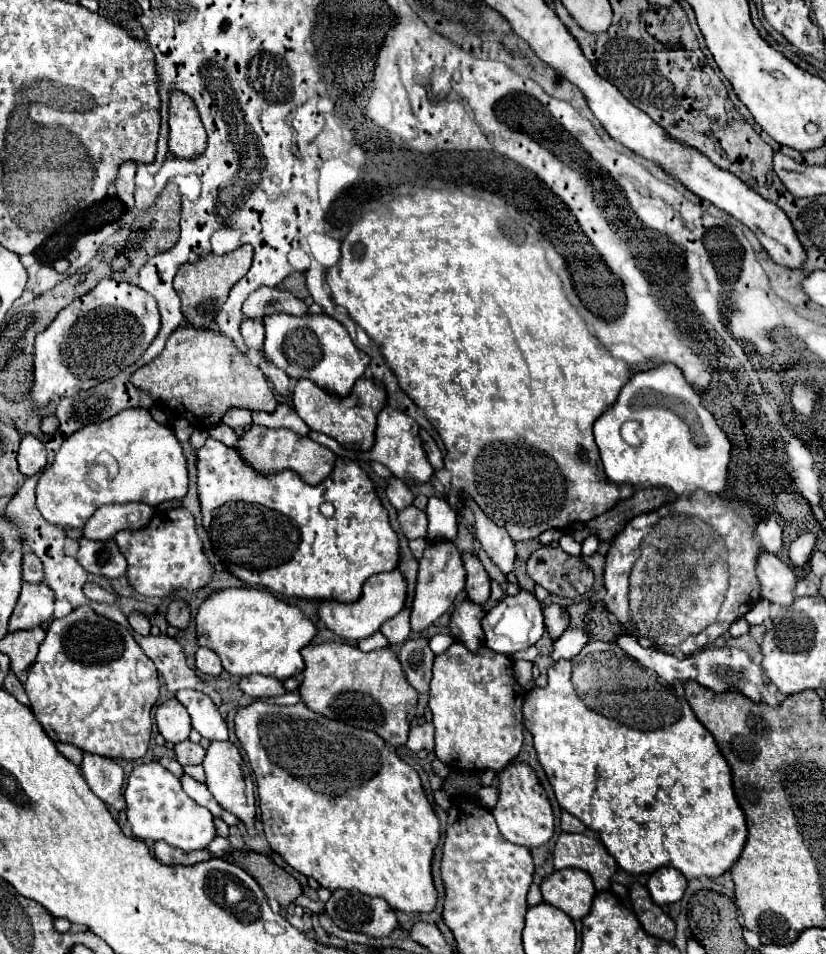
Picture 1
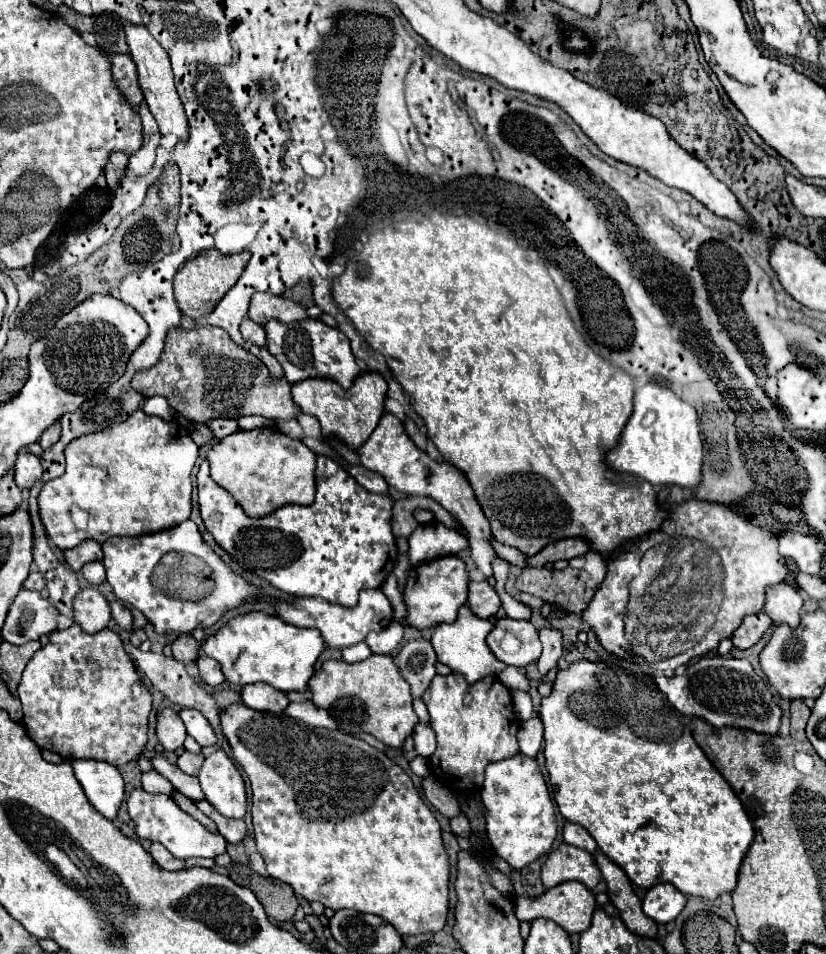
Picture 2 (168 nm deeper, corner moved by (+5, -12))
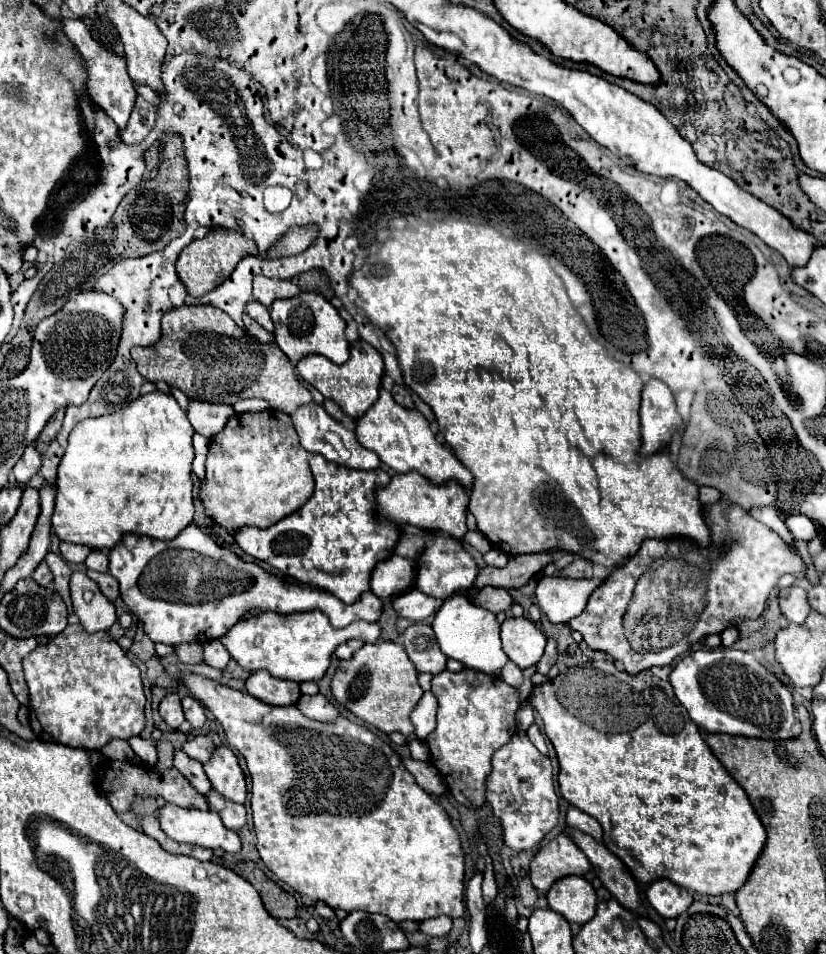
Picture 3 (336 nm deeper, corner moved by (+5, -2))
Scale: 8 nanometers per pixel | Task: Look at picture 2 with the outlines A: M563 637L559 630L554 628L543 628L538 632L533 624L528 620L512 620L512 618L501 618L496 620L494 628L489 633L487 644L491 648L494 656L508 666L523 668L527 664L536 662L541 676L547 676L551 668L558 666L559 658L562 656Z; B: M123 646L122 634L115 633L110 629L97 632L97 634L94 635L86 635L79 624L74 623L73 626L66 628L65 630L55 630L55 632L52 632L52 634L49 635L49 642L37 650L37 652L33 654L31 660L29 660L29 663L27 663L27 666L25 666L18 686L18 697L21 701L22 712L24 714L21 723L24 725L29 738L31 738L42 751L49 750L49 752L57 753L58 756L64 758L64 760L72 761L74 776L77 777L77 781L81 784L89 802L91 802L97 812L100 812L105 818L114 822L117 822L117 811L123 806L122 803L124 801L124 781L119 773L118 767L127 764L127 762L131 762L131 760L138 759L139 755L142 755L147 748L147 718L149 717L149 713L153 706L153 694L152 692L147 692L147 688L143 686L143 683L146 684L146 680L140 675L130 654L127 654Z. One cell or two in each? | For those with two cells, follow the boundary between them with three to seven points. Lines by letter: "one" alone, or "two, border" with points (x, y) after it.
A: two, border (538, 632), (541, 653), (536, 662)
B: two, border (72, 761), (78, 758), (89, 758), (112, 763), (117, 767)

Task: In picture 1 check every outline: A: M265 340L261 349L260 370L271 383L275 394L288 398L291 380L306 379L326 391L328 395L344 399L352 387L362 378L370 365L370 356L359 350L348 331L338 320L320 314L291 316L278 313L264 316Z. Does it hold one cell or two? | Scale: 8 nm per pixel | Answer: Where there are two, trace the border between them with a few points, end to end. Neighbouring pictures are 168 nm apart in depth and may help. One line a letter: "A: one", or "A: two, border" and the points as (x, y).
A: two, border (262, 354), (269, 363), (278, 367), (290, 380)

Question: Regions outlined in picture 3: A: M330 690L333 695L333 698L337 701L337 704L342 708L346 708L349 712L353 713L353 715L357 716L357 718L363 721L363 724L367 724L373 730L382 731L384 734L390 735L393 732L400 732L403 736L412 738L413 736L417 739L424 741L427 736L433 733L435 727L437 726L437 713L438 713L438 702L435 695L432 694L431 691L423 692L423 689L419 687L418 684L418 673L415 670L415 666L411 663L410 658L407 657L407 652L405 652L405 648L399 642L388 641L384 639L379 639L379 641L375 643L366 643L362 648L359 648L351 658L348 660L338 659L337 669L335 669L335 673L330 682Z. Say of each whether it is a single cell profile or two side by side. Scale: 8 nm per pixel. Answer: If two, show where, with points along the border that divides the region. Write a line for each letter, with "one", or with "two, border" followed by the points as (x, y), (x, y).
A: two, border (424, 692), (409, 715), (413, 726), (413, 735)

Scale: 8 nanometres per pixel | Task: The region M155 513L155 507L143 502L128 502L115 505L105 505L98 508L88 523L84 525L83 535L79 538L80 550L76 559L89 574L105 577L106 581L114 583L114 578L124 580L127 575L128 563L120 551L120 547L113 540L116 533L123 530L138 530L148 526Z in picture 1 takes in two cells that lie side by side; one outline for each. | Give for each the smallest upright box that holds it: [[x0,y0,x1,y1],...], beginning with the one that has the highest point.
[[83,502,155,540],[76,535,128,583]]

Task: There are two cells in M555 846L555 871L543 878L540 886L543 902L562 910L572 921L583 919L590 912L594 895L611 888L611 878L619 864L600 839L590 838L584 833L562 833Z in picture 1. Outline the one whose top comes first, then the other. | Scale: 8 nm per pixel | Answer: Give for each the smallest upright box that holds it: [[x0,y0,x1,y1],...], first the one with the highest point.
[[554,833,619,892],[542,868,597,921]]

